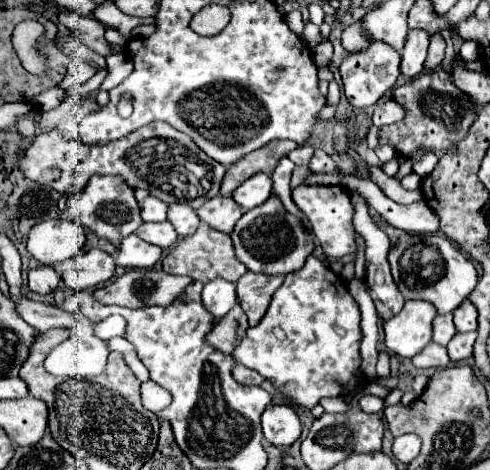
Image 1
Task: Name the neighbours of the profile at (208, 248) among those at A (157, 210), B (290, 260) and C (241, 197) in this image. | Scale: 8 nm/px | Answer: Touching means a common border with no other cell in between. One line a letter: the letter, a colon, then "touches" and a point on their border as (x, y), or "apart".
A: apart
B: touches (235, 253)
C: apart

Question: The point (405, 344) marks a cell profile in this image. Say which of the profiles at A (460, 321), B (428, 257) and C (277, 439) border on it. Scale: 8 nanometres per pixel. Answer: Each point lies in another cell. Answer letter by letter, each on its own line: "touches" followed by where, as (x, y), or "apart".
A: apart
B: touches (425, 300)
C: apart

